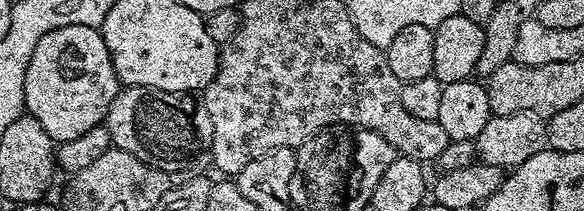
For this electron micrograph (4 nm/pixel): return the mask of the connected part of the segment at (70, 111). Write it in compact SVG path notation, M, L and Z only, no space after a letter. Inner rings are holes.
M61 26L42 36L29 58L29 66L25 70L23 107L26 115L37 118L37 122L45 126L45 134L49 134L51 140L62 142L78 138L85 134L85 130L93 130L93 126L104 123L109 106L120 91L119 76L113 70L102 31L89 26Z

